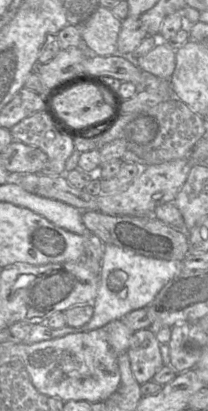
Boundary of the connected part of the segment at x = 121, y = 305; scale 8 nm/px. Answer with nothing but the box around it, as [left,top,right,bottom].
[23,244,182,344]

